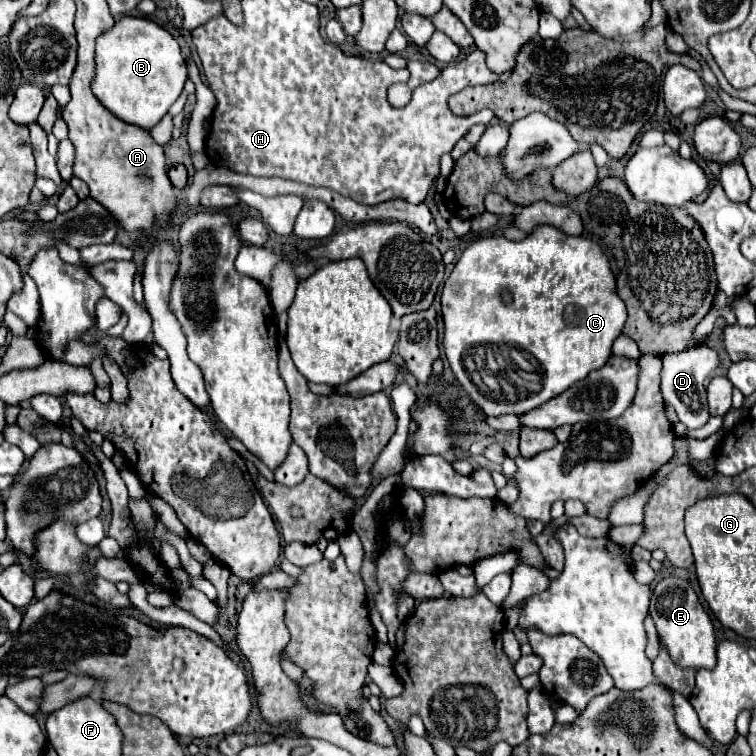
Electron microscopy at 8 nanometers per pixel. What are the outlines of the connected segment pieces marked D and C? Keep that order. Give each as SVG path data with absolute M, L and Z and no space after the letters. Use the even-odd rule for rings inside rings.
M698 346L698 348L688 350L688 352L664 354L662 362L664 362L664 368L662 368L662 394L664 394L664 400L676 408L680 422L688 430L702 428L710 418L704 380L710 378L714 374L714 370L718 368L718 354L710 348L706 348L706 346Z
M536 226L524 240L512 242L504 236L488 236L472 242L454 264L442 290L444 318L444 348L452 372L470 398L482 406L486 416L522 414L562 394L574 382L586 378L592 370L602 368L612 356L612 344L620 336L626 322L626 306L616 292L616 278L600 244L586 236L570 236L554 226ZM512 344L532 354L542 366L542 382L516 384L518 400L490 400L480 394L470 374L464 368L464 352L472 346Z

